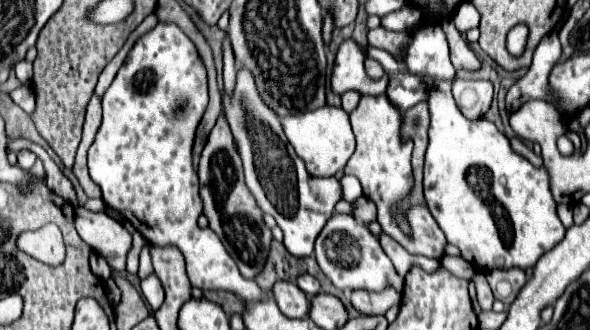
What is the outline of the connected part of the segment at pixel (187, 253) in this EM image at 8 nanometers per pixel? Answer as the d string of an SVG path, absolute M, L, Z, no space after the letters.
M158 22L152 30L148 30L144 36L138 38L138 42L134 44L134 48L128 52L122 68L118 70L114 82L110 84L110 88L106 90L104 98L102 98L102 124L98 128L98 134L96 134L96 140L94 144L90 146L88 150L88 170L90 170L90 178L100 186L102 190L102 198L108 206L112 206L114 210L118 210L150 244L154 246L176 246L184 258L186 258L186 272L188 272L188 278L192 282L192 286L200 288L200 290L224 290L224 292L232 292L236 294L238 298L242 298L244 302L260 302L260 300L266 300L266 298L274 298L272 292L262 292L262 288L254 282L254 280L244 280L236 268L236 262L232 260L232 256L226 252L224 244L220 242L220 238L212 232L212 230L202 230L198 226L198 216L202 214L202 200L200 200L200 186L198 186L198 176L196 176L196 170L194 170L194 164L192 164L192 146L194 146L194 136L196 136L196 128L202 120L202 114L208 106L208 78L206 78L206 68L204 68L204 62L196 50L196 46L192 44L192 40L182 32L180 26L172 24L172 22Z

